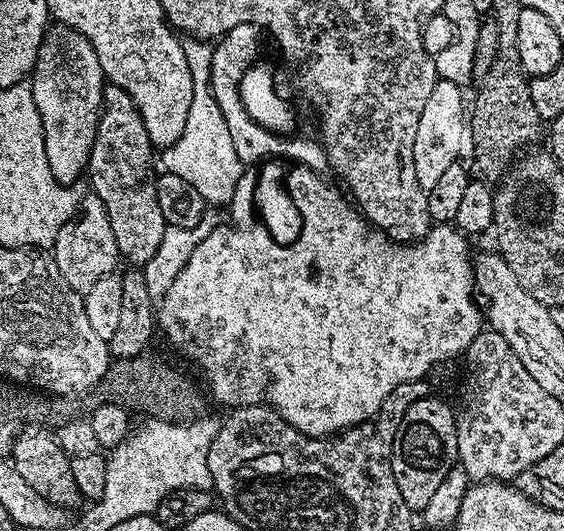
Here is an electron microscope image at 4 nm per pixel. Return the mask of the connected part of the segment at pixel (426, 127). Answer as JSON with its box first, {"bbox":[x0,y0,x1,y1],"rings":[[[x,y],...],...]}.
{"bbox":[413,80,467,189],"rings":[[[438,80],[435,91],[427,98],[423,107],[423,115],[419,115],[419,131],[415,131],[415,147],[413,158],[415,159],[415,175],[424,189],[435,187],[435,182],[444,175],[447,167],[458,164],[461,153],[461,144],[467,141],[467,101],[461,98],[462,86],[450,81]]]}

